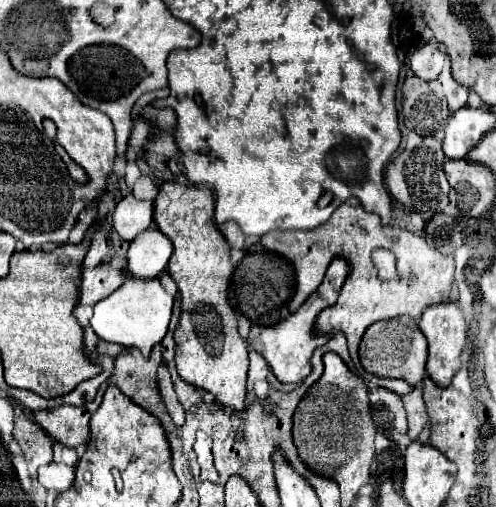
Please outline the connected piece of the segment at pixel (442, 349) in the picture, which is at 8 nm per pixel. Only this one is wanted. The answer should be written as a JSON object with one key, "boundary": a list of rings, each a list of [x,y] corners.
{"boundary":[[[439,303],[433,307],[427,307],[425,313],[421,315],[419,329],[429,341],[429,357],[427,357],[427,375],[439,385],[439,387],[449,387],[453,375],[461,369],[461,351],[465,347],[467,339],[467,327],[465,327],[465,317],[463,311],[455,303]]]}

